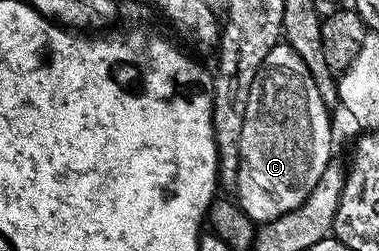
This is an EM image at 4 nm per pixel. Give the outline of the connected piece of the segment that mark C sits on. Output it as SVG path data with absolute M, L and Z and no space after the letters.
M286 43L274 46L270 55L266 55L266 59L254 79L254 87L250 87L250 103L246 103L246 123L242 123L242 139L240 140L240 160L242 164L238 167L234 197L242 207L242 211L246 211L246 215L250 215L252 221L263 223L273 221L278 215L286 215L286 211L294 211L294 207L302 204L306 195L310 195L310 191L314 191L314 183L318 183L318 179L322 179L322 171L326 171L328 162L333 160L334 157L334 153L332 153L332 121L328 118L328 113L330 113L329 106L324 104L322 95L306 67L306 63L302 63L302 59Z

